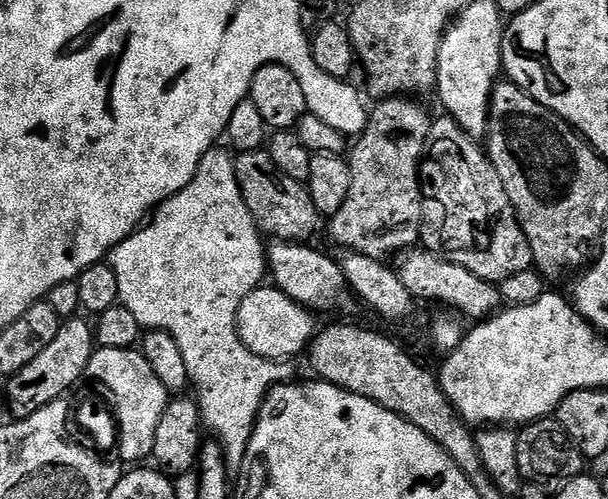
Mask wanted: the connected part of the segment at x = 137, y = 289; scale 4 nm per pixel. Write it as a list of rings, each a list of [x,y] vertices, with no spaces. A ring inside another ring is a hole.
[[[212,147],[203,161],[199,161],[199,169],[189,184],[161,204],[148,222],[115,248],[117,263],[113,272],[119,285],[117,298],[120,306],[128,309],[143,329],[149,330],[150,327],[156,333],[175,337],[187,365],[192,394],[197,408],[201,410],[202,424],[213,430],[212,438],[222,449],[225,466],[230,472],[237,473],[243,465],[263,401],[272,387],[294,378],[294,364],[264,359],[251,353],[237,332],[237,310],[243,297],[262,286],[264,279],[261,278],[266,278],[267,249],[263,243],[261,245],[263,236],[247,209],[247,201],[243,201],[243,193],[235,177],[234,156],[229,156],[223,147]]]

